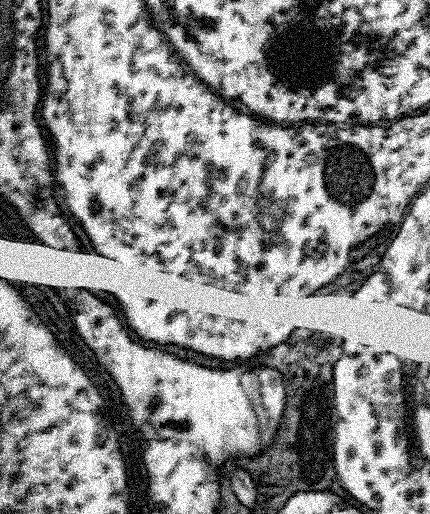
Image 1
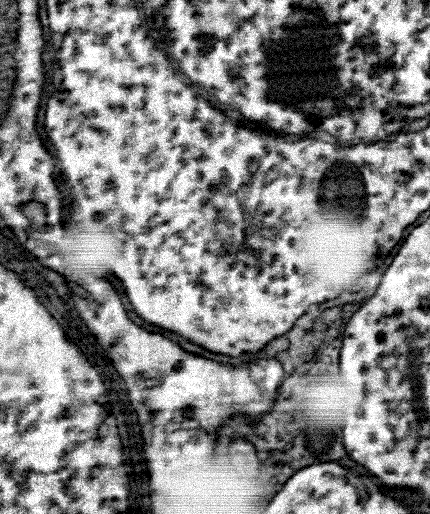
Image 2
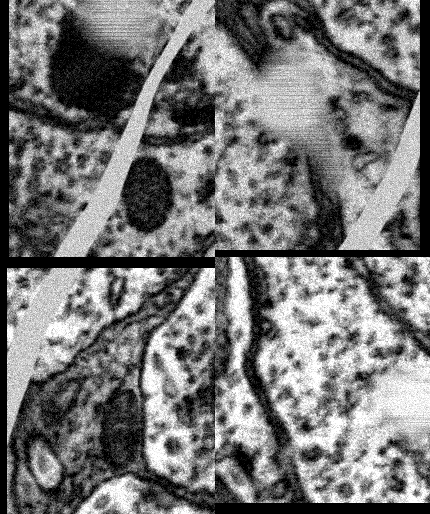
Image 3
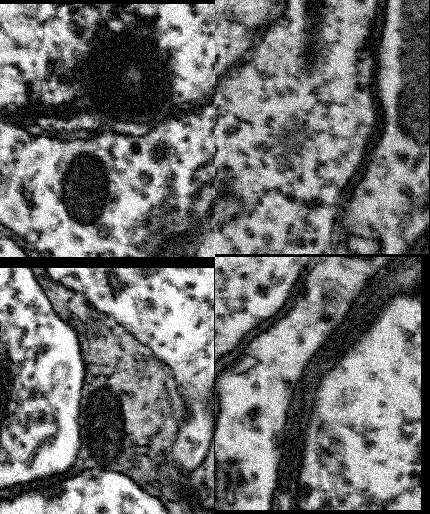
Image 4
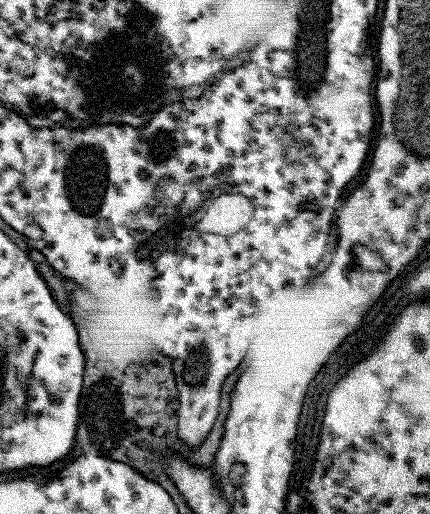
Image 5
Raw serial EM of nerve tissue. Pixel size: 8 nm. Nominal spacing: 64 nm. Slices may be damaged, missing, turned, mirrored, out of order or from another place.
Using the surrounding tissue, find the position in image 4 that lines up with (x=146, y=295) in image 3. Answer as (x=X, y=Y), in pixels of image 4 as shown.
(x=81, y=290)

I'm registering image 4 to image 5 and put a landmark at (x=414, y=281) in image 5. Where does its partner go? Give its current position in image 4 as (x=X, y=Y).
(x=405, y=277)

